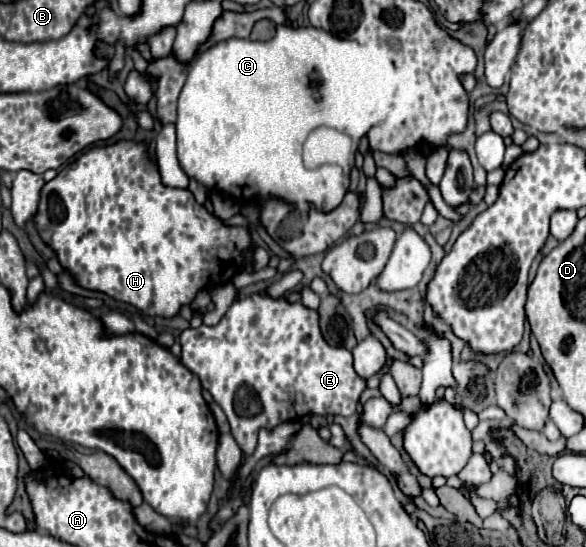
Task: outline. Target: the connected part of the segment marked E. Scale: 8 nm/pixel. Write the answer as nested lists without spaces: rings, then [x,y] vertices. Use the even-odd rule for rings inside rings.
[[[248,295],[236,299],[222,321],[214,327],[200,325],[198,329],[186,329],[180,335],[182,363],[198,375],[202,387],[210,391],[214,401],[228,417],[232,437],[246,457],[256,449],[258,431],[272,431],[286,421],[298,421],[306,415],[342,415],[350,417],[356,411],[358,399],[366,389],[352,367],[352,353],[348,349],[330,347],[320,333],[320,315],[314,309],[302,305],[302,301],[290,303],[284,297]]]

